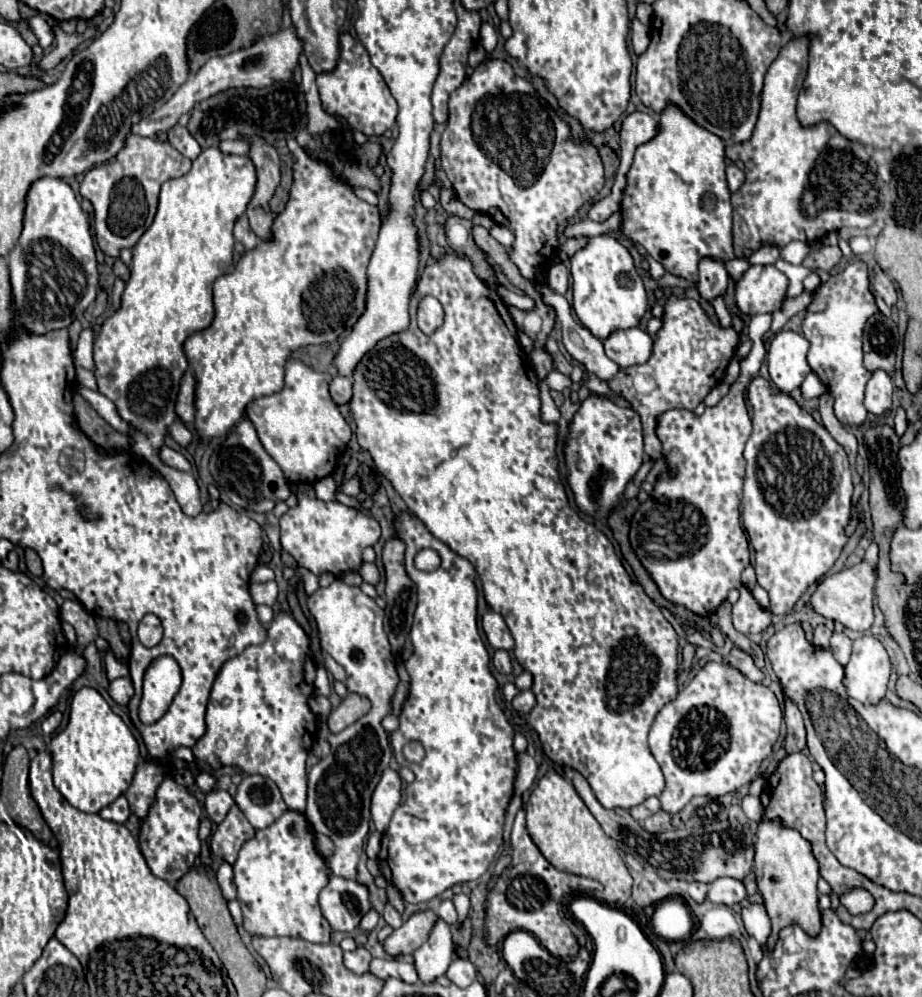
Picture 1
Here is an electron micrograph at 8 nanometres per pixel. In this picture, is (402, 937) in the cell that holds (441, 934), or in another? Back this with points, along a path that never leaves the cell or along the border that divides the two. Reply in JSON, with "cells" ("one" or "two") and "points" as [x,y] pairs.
{"cells":"two","points":[[413,955],[413,952],[427,941],[438,918]]}

